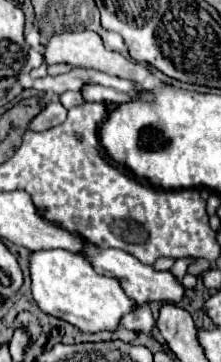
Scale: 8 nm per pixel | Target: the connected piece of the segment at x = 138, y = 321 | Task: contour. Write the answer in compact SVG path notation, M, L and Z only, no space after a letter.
M135 304L135 308L121 318L121 324L127 330L145 332L145 334L151 334L151 336L157 336L159 334L159 330L155 326L155 318L151 316L149 304Z

